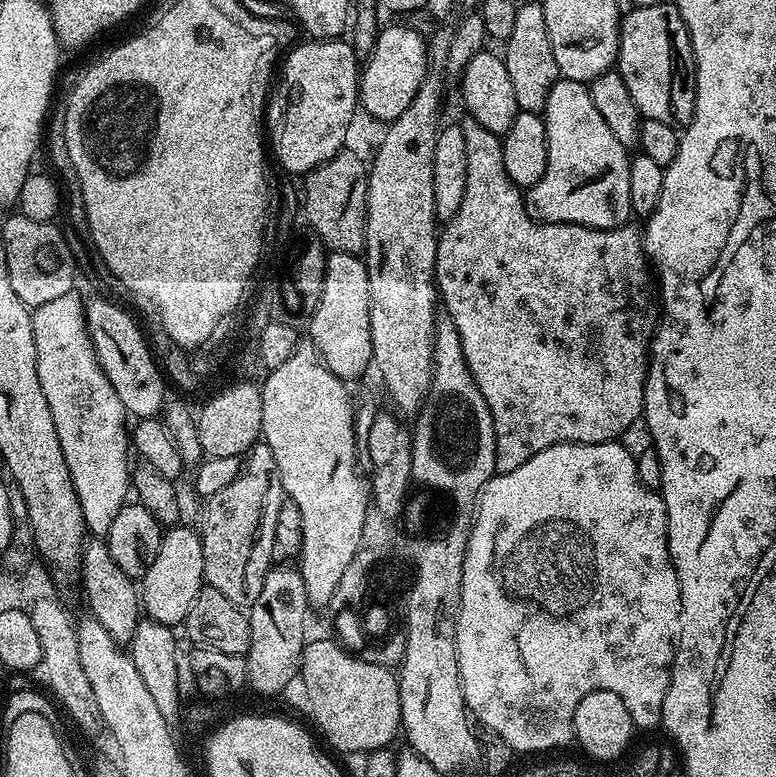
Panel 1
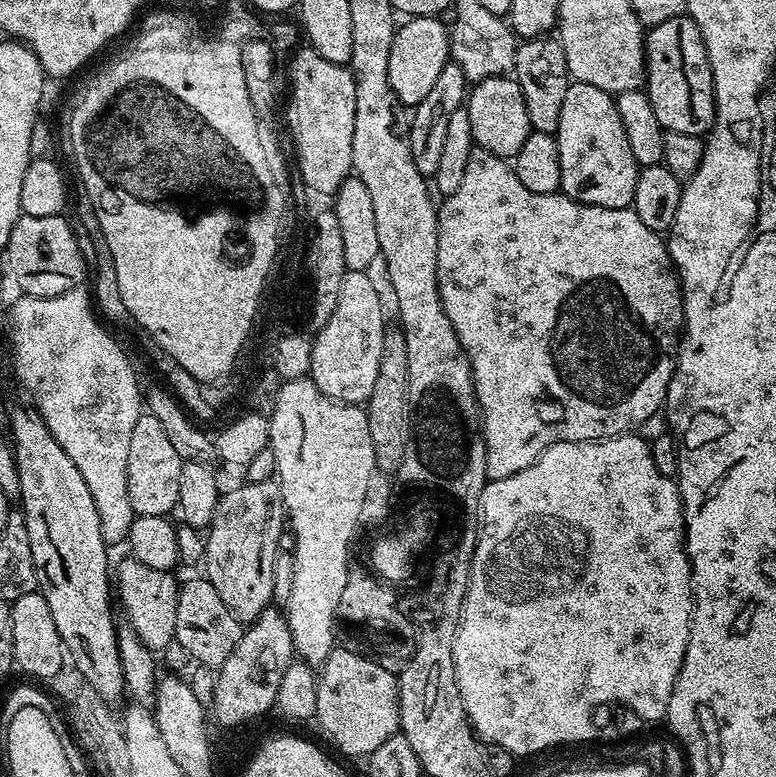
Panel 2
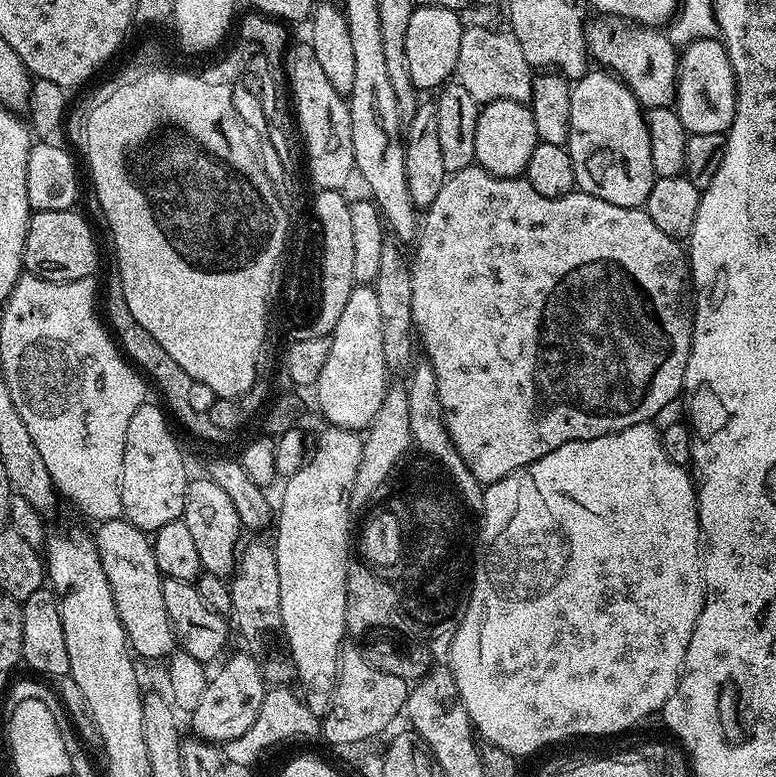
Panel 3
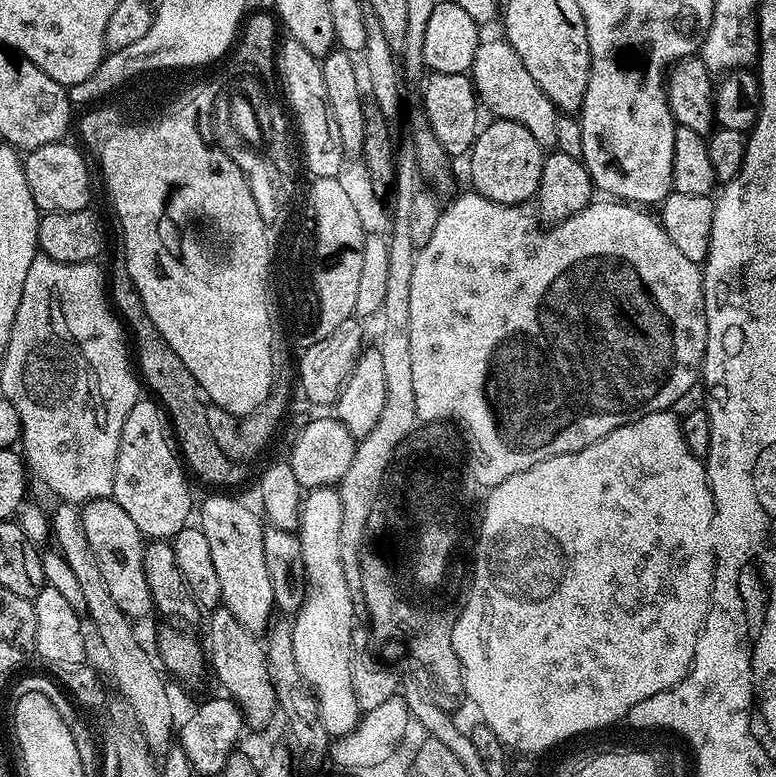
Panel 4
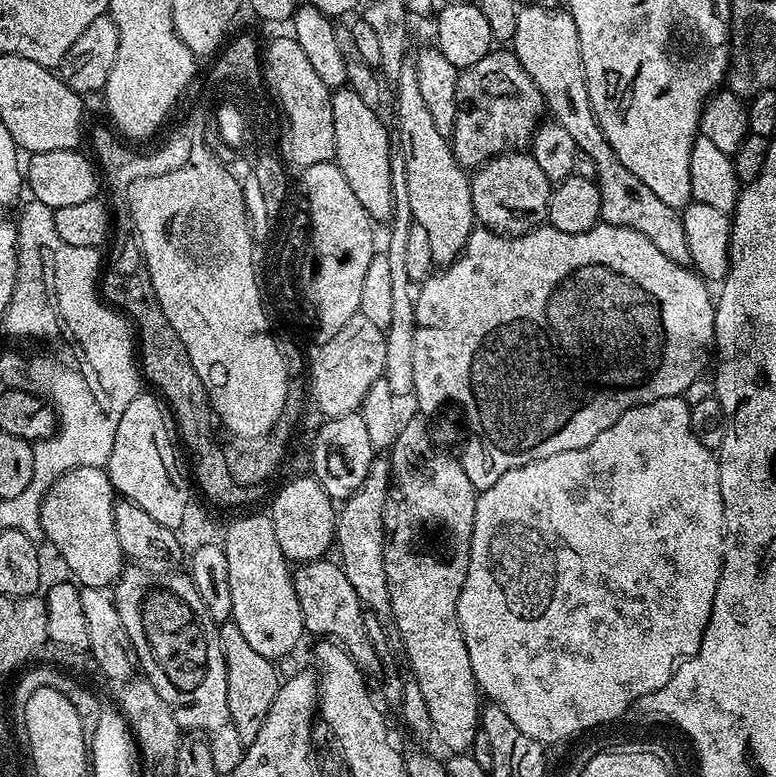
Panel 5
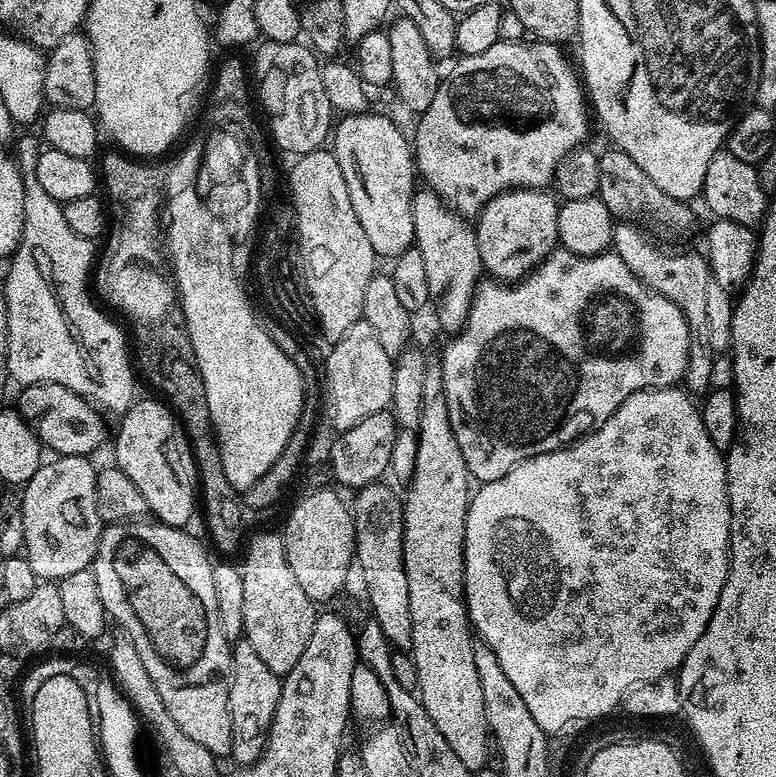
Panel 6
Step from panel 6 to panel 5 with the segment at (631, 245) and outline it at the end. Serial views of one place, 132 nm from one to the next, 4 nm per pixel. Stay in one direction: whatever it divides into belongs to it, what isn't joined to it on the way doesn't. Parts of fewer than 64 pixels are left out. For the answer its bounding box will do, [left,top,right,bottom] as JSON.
[510,7,688,265]

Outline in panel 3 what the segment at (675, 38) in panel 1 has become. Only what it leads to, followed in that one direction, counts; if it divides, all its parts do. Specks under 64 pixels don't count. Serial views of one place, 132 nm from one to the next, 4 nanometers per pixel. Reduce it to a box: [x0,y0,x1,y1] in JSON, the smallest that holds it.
[674,39,736,134]

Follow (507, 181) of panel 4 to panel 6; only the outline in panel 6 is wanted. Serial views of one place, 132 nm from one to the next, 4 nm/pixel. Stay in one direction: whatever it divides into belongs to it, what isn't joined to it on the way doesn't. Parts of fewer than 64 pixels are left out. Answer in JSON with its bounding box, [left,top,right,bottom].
[475,188,560,282]

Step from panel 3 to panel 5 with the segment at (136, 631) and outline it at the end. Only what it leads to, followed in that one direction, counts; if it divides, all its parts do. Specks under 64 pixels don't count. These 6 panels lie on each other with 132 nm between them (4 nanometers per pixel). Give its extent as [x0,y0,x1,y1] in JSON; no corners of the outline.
[40,466,126,588]

